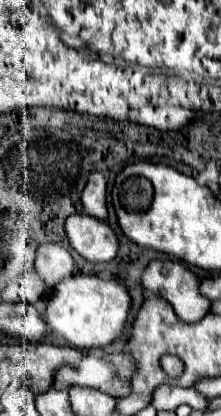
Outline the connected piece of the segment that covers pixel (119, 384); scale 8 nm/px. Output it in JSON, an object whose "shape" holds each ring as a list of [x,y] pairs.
{"shape":[[[84,356],[78,366],[62,366],[60,370],[56,370],[52,386],[56,390],[66,390],[68,386],[88,386],[104,394],[112,394],[112,398],[116,400],[130,394],[128,382],[120,380],[120,376],[116,374],[116,366],[94,356]]]}

